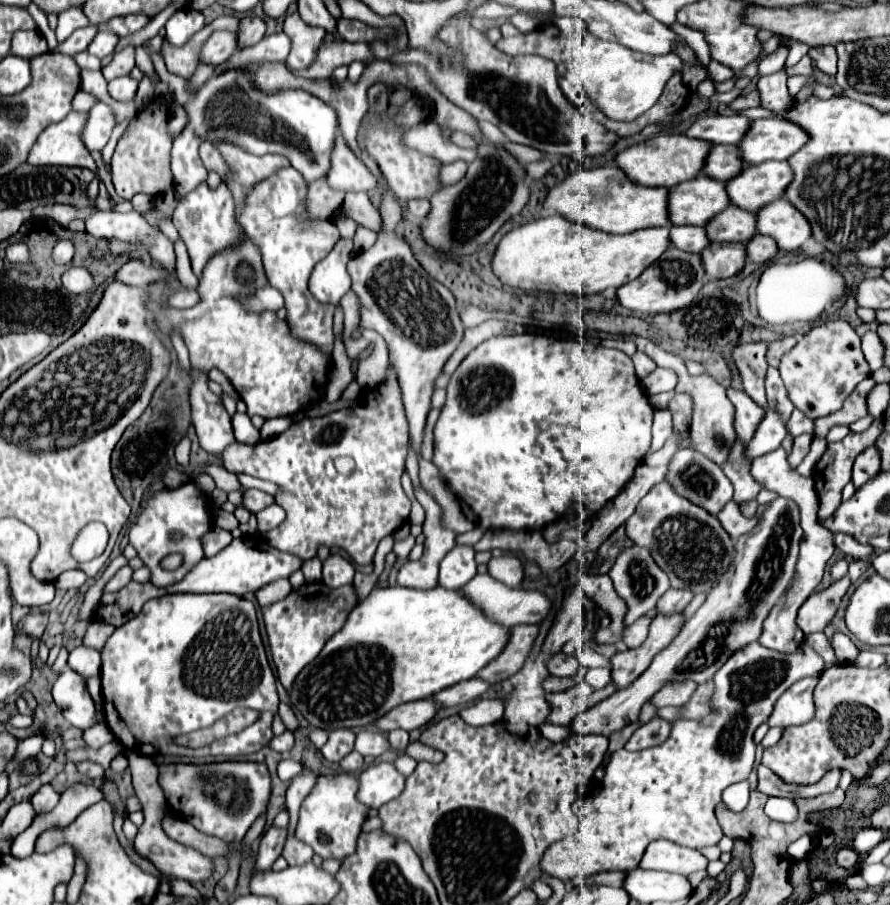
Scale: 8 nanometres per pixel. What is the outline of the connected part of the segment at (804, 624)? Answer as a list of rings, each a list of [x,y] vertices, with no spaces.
[[[843,577],[829,585],[823,591],[815,591],[807,597],[807,601],[801,605],[799,615],[797,615],[797,625],[803,633],[815,633],[815,631],[825,631],[825,627],[833,621],[839,603],[843,595],[847,593],[851,581],[849,577]]]

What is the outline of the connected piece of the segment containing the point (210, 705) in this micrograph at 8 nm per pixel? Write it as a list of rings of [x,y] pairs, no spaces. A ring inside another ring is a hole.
[[[173,593],[151,599],[143,605],[141,613],[135,615],[125,625],[117,627],[101,649],[101,679],[103,679],[103,713],[105,721],[115,735],[115,739],[125,745],[125,749],[135,749],[139,755],[171,755],[171,757],[243,757],[255,753],[271,741],[271,721],[277,713],[279,697],[275,689],[275,675],[269,667],[265,647],[259,635],[259,623],[255,605],[243,597],[233,597],[229,593],[213,595],[193,595],[193,593]],[[237,707],[249,707],[261,711],[261,719],[241,733],[227,735],[213,741],[201,749],[179,749],[173,743],[175,735],[187,735],[197,729],[211,727],[215,721],[225,717]]]

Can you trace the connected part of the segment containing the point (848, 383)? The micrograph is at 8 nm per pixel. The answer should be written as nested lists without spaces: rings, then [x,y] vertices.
[[[841,319],[815,325],[807,335],[803,335],[803,339],[781,357],[779,371],[789,391],[789,399],[811,419],[825,417],[841,409],[845,397],[849,397],[855,385],[869,377],[869,365],[861,351],[861,339],[855,329]]]

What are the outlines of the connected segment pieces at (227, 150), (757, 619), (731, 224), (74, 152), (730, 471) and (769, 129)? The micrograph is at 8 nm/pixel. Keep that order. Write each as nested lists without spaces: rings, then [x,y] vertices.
[[[213,141],[213,145],[221,151],[225,165],[229,165],[229,173],[227,173],[225,181],[229,183],[227,187],[235,199],[235,217],[237,219],[243,211],[249,189],[253,189],[259,181],[271,177],[273,173],[277,173],[279,169],[289,165],[289,161],[285,161],[285,157],[277,157],[277,155],[259,157],[229,141]]]
[[[779,497],[769,505],[759,505],[757,515],[757,529],[753,529],[753,533],[745,533],[745,537],[735,543],[737,553],[729,573],[725,573],[721,585],[707,595],[705,603],[683,625],[673,643],[655,655],[649,669],[633,681],[625,693],[613,693],[609,699],[581,713],[569,727],[573,735],[613,735],[625,725],[637,721],[641,705],[667,681],[691,679],[695,683],[707,683],[735,651],[759,639],[765,617],[793,579],[803,531],[799,525],[799,507],[791,499]]]
[[[729,205],[725,213],[719,213],[719,217],[713,217],[713,221],[707,225],[709,239],[711,241],[741,241],[747,243],[757,233],[757,215],[751,211],[745,211],[737,205]]]
[[[73,111],[61,123],[49,125],[37,139],[37,147],[29,153],[31,165],[69,165],[87,167],[97,173],[95,159],[81,139],[81,131],[87,125],[87,113]]]
[[[735,439],[731,445],[731,451],[729,451],[729,457],[723,463],[723,471],[735,487],[733,499],[739,505],[745,501],[753,501],[757,497],[757,493],[763,489],[761,483],[757,483],[749,471],[751,459],[745,455],[745,451],[747,451],[745,445],[739,439]]]
[[[781,117],[757,119],[749,127],[749,133],[741,139],[739,149],[747,165],[763,163],[769,159],[787,161],[803,145],[807,145],[809,133],[797,123]]]

